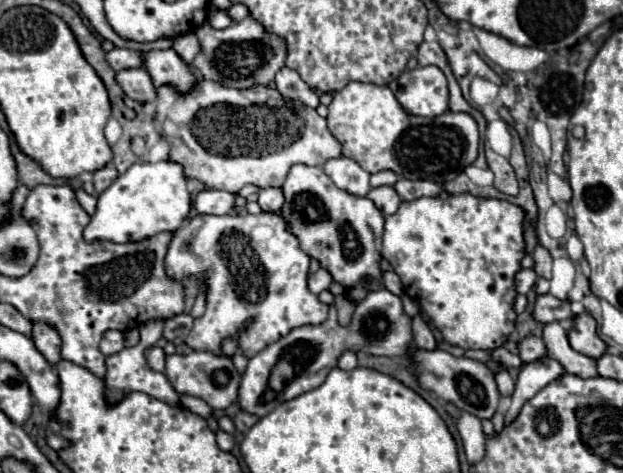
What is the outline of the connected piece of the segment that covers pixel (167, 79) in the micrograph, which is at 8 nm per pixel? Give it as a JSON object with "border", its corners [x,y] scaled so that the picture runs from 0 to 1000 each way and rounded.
{"border":[[[234,106],[228,110],[228,131],[250,186],[273,178],[286,195],[299,195],[315,173],[305,140],[299,140],[279,106]]]}

